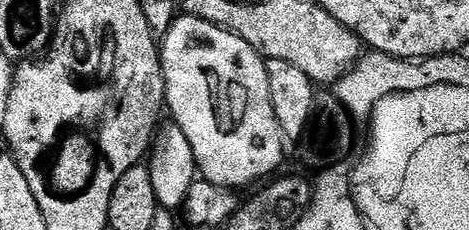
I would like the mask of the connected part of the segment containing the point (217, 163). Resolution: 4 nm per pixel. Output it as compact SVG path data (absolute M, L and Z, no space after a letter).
M178 16L168 32L161 35L160 53L166 85L165 105L169 117L182 129L184 136L188 136L188 144L192 144L199 175L207 182L233 191L237 191L238 186L261 183L277 175L278 165L282 162L284 139L280 124L276 124L276 112L272 112L266 59L256 53L252 44L244 44L240 36L216 24L208 24L208 20Z

